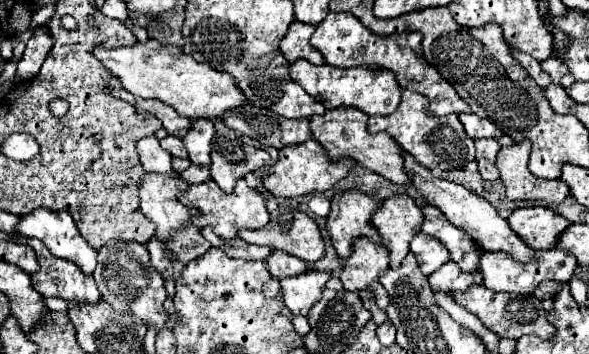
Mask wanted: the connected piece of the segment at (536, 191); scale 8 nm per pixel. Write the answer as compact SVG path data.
M529 141L513 143L511 147L501 147L497 155L497 169L501 173L501 181L507 187L509 199L531 199L543 205L555 205L561 203L569 191L563 189L561 181L547 181L537 179L529 173Z

